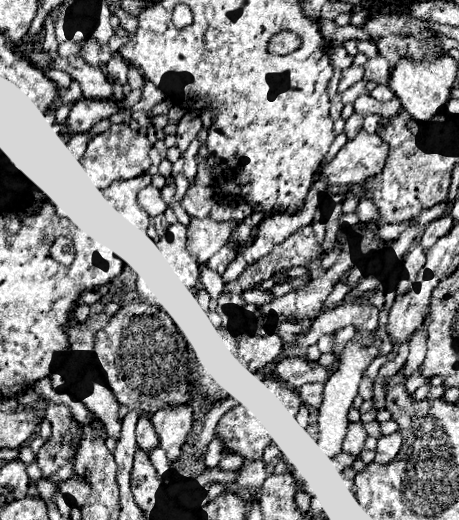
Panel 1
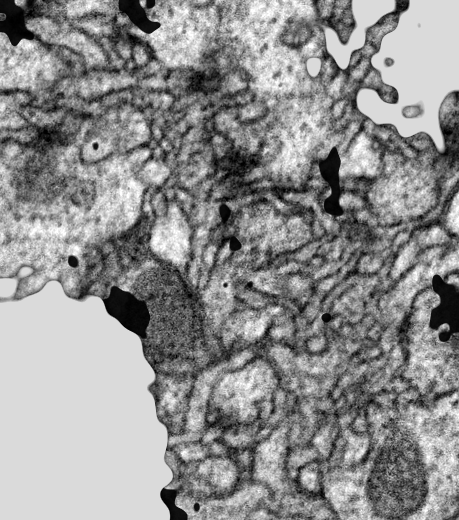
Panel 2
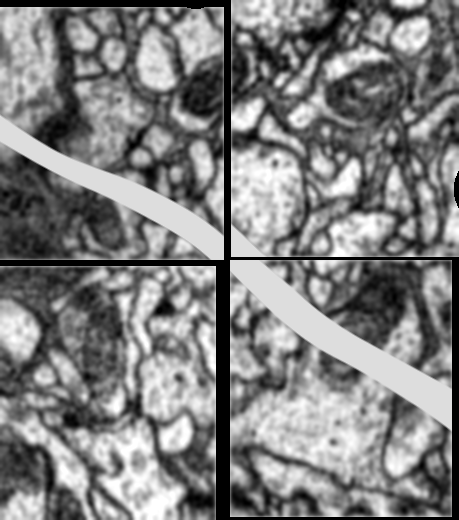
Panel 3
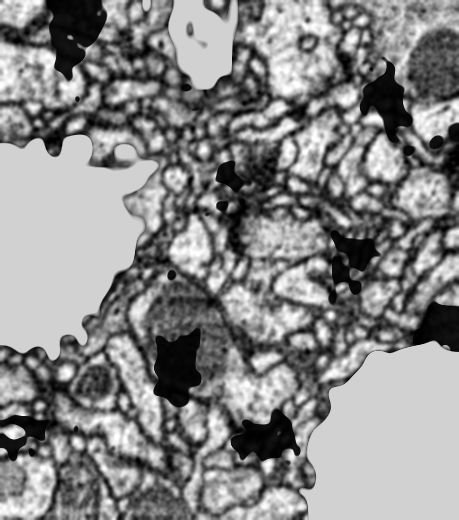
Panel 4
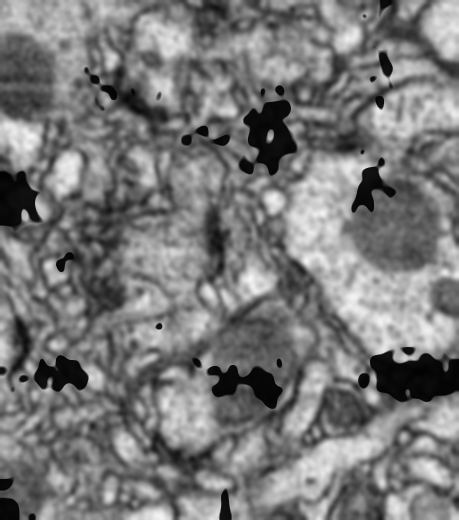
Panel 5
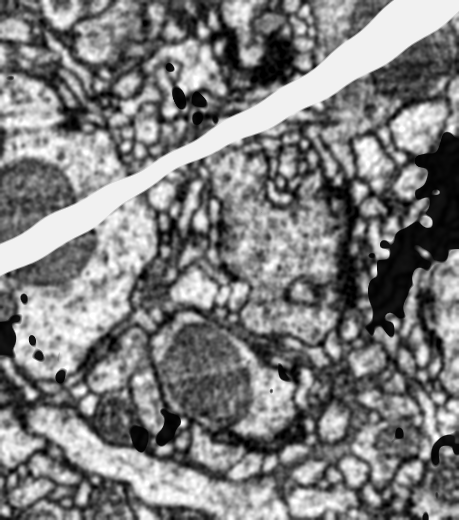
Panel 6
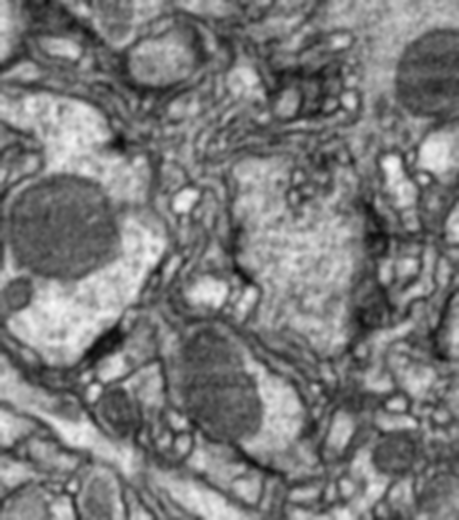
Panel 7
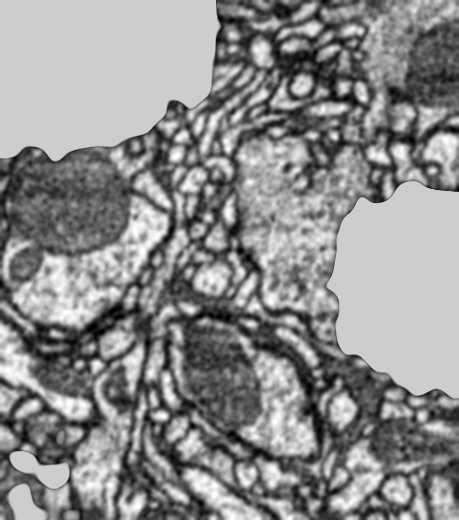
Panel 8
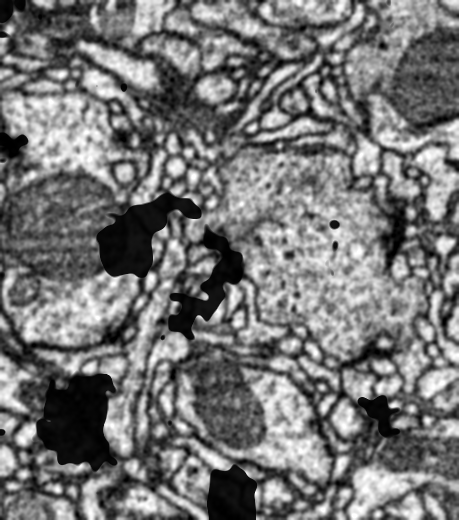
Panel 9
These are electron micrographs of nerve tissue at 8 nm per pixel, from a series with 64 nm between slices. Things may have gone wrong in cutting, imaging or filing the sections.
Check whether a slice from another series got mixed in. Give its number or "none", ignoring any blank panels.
3

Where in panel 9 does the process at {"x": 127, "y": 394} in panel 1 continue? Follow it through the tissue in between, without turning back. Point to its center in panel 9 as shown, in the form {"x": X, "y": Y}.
{"x": 251, "y": 415}

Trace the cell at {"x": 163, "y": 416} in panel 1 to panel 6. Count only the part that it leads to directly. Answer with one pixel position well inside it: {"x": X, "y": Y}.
{"x": 221, "y": 457}

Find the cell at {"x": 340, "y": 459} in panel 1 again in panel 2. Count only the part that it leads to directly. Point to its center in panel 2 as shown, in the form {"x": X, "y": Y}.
{"x": 303, "y": 455}

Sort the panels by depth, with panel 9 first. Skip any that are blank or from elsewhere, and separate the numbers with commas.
9, 8, 7, 6, 5, 4, 2, 1

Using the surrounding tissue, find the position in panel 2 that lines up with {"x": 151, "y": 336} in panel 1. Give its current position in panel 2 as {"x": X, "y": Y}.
{"x": 159, "y": 289}

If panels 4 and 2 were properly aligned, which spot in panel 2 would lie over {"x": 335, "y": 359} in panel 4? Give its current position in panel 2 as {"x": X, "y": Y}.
{"x": 315, "y": 355}

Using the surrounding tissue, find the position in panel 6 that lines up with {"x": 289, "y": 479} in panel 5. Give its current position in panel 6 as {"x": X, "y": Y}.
{"x": 173, "y": 480}

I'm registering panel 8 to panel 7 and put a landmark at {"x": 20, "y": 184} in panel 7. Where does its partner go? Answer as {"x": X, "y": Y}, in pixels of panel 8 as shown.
{"x": 29, "y": 156}

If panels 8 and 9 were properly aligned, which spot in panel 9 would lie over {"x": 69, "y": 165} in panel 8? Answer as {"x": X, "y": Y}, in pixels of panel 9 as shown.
{"x": 61, "y": 191}

